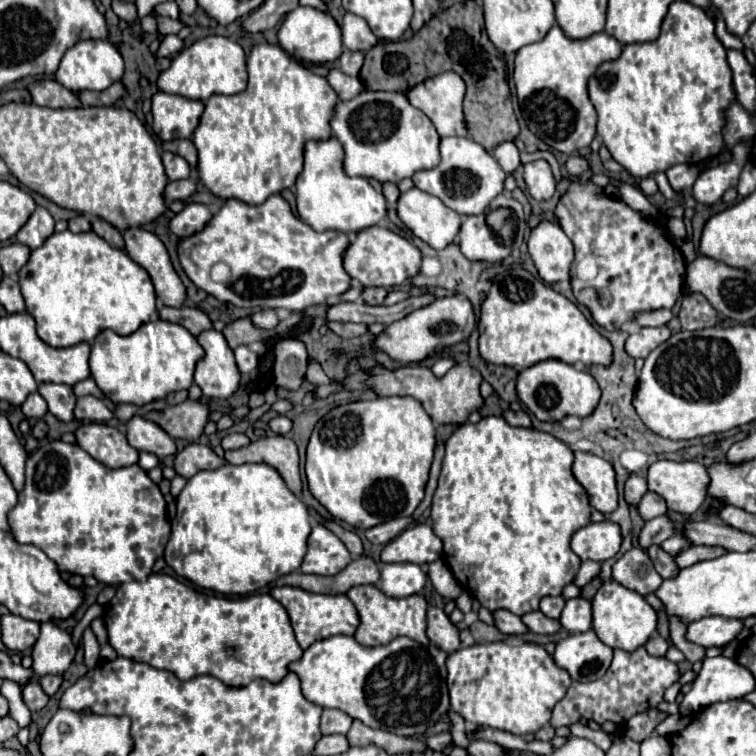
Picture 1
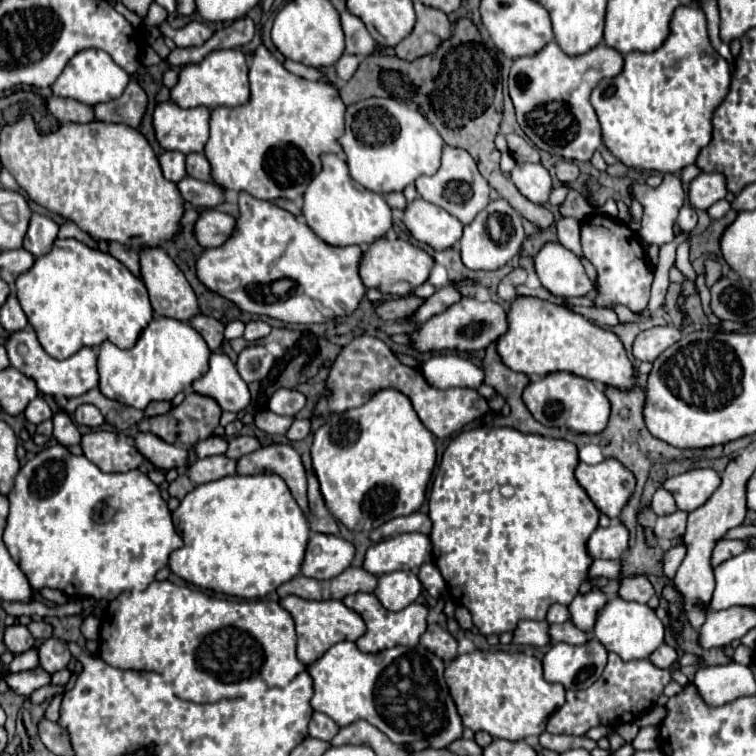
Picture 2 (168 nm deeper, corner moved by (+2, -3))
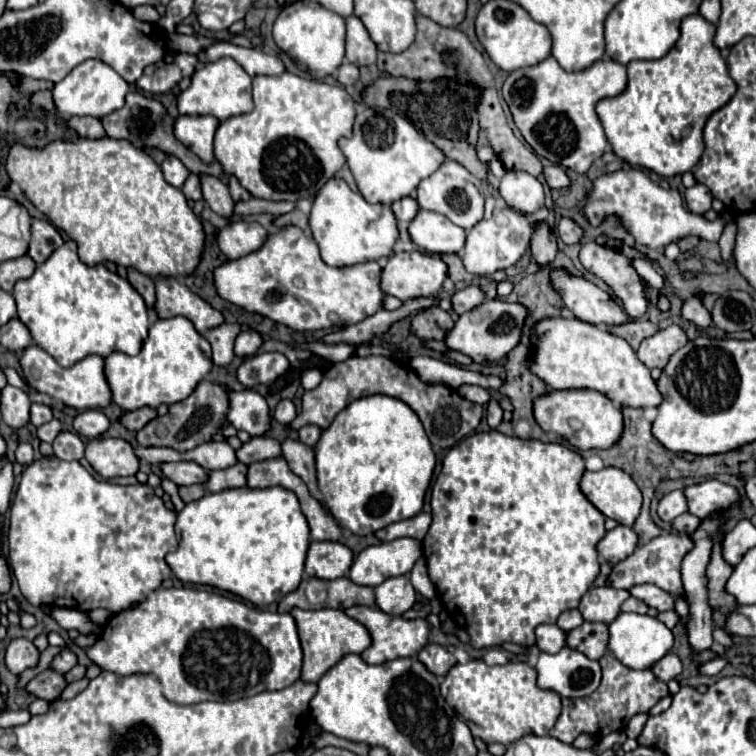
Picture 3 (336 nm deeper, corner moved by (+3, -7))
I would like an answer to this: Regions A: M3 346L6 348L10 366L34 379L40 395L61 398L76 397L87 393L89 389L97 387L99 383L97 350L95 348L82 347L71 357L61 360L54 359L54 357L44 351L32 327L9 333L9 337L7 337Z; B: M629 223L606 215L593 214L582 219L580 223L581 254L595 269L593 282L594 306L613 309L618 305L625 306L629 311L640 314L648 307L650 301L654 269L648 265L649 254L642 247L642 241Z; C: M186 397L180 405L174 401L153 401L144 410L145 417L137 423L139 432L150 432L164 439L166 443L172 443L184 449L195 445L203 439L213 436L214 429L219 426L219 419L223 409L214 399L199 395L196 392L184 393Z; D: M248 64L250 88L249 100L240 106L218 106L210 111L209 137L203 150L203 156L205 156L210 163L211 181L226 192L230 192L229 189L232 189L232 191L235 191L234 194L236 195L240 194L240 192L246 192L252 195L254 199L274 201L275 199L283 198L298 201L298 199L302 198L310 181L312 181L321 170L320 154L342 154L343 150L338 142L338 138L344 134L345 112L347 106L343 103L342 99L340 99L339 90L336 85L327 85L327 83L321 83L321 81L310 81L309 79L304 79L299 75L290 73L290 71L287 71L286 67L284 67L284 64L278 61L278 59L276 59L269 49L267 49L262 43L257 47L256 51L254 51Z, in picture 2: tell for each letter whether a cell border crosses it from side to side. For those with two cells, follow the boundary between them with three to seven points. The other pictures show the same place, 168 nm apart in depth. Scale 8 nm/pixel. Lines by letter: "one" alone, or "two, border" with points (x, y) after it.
A: one
B: one
C: two, border (175, 404), (162, 414), (145, 416)
D: one

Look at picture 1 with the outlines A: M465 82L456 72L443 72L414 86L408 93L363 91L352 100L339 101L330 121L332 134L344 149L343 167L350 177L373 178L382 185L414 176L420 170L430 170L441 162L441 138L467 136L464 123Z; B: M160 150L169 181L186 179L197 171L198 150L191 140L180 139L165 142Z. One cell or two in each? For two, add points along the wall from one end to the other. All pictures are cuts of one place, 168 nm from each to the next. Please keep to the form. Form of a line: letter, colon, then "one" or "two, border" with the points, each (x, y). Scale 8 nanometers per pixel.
A: two, border (406, 93), (407, 99), (431, 121), (441, 137)
B: two, border (161, 150), (177, 153), (193, 172)

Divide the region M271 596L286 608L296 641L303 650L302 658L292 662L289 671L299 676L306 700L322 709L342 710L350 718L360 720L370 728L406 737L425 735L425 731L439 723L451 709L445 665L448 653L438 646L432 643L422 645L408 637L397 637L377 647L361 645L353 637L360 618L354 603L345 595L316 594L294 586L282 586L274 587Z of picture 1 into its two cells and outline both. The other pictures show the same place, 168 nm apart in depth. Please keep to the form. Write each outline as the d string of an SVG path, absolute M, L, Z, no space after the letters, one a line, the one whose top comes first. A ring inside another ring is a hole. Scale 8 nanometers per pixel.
M294 586L274 587L274 597L288 612L296 641L302 650L307 650L314 642L325 640L330 636L353 636L360 624L360 618L354 603L345 595L316 594Z
M336 635L314 642L303 651L300 660L289 665L289 671L299 676L304 698L322 709L342 710L350 718L360 720L370 728L392 732L397 736L412 737L425 735L425 731L439 723L451 709L446 682L447 658L448 653L438 646L432 643L422 645L408 637L397 637L388 644L377 647L366 647L353 636Z

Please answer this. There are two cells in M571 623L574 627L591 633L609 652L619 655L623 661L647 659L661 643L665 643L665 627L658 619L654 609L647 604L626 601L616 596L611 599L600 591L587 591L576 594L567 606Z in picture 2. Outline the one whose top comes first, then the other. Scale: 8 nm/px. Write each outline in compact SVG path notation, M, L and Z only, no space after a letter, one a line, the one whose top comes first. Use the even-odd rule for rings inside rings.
M597 590L576 594L574 600L567 606L570 614L569 621L580 631L592 633L598 610L605 605L607 598L607 595Z
M619 596L607 598L605 605L598 610L591 636L623 661L647 659L661 643L665 643L663 621L654 611L647 604L626 601Z

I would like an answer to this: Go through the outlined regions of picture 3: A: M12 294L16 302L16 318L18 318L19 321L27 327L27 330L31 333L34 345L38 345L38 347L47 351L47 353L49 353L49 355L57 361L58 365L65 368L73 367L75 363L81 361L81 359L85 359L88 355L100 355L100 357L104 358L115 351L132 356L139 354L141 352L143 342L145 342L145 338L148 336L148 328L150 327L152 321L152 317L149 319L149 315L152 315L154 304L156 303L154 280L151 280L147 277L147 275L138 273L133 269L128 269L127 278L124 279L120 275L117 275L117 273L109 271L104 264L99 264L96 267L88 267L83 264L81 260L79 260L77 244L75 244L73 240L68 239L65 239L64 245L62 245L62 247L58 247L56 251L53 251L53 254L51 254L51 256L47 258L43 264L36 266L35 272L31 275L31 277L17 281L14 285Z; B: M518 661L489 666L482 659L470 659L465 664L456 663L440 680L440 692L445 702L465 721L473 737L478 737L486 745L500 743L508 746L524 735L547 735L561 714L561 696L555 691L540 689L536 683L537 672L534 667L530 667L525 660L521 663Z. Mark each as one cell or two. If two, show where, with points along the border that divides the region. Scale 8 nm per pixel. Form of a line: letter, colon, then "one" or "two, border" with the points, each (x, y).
A: two, border (126, 278), (144, 300), (144, 304), (152, 311)
B: one

